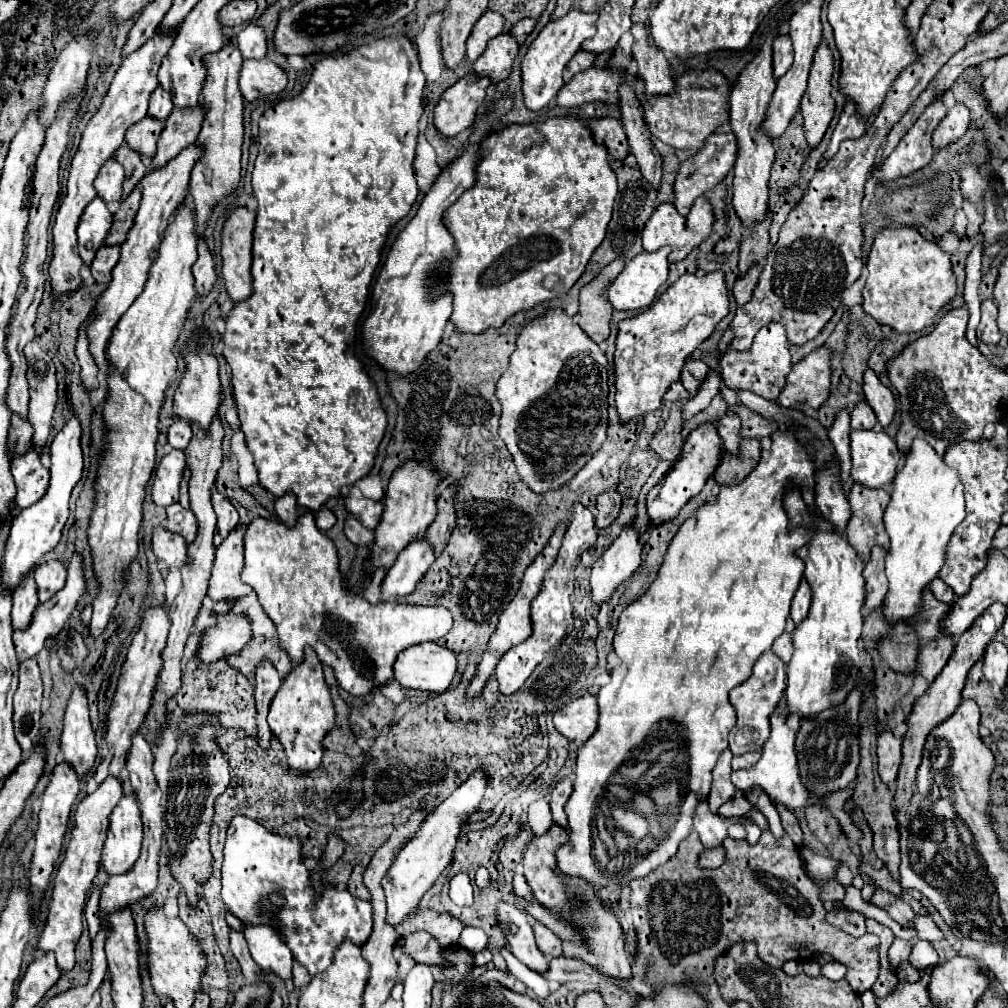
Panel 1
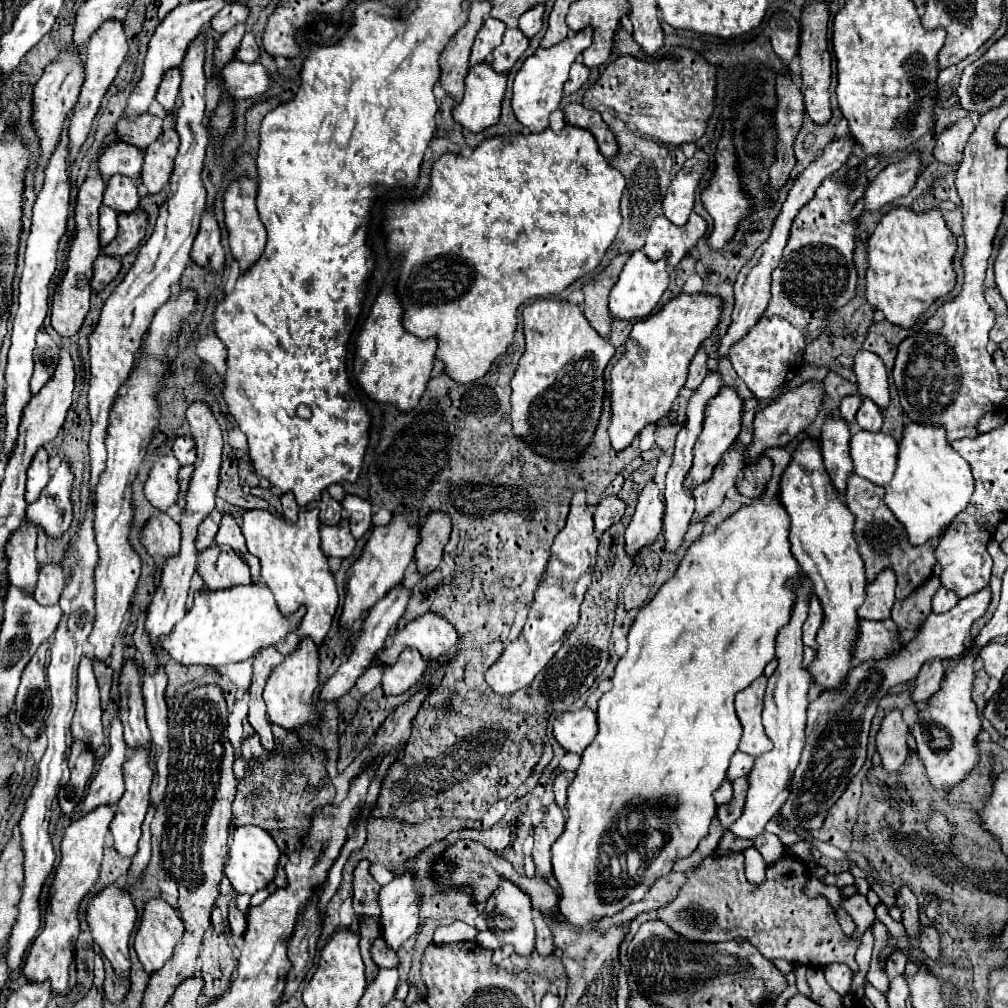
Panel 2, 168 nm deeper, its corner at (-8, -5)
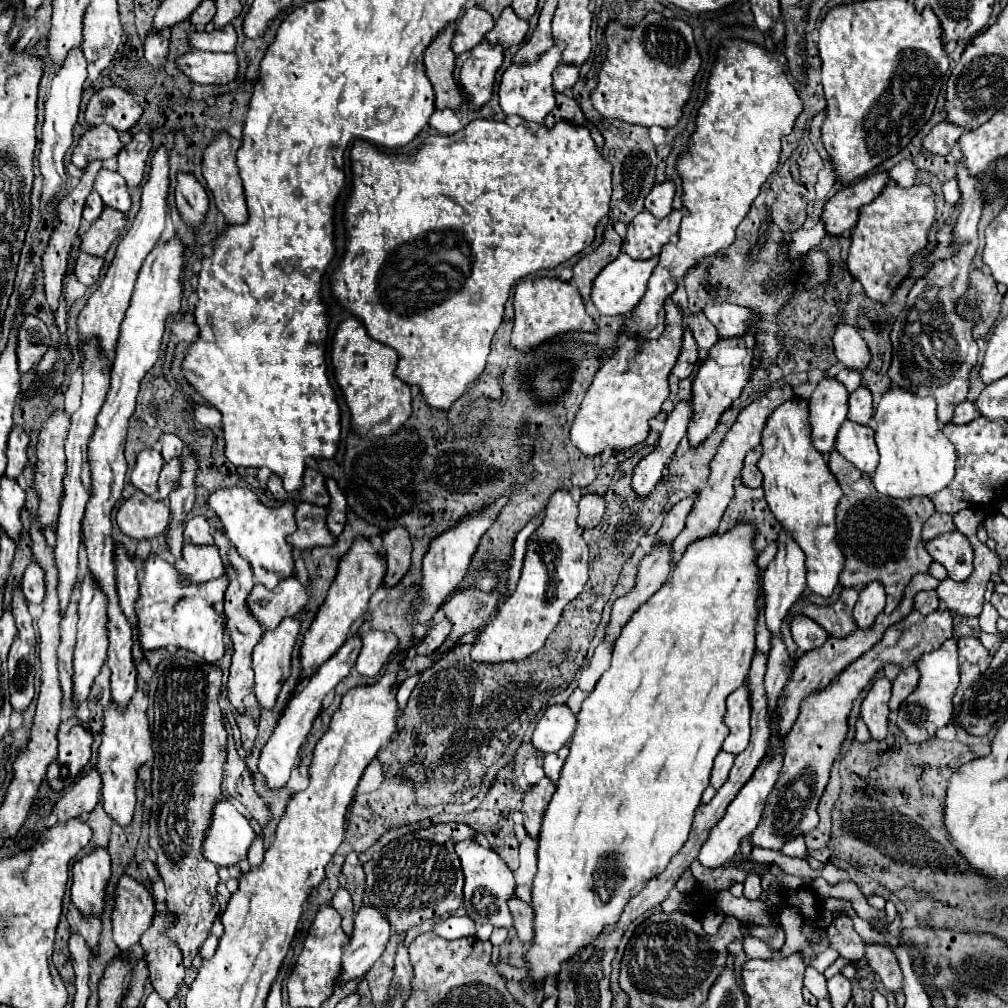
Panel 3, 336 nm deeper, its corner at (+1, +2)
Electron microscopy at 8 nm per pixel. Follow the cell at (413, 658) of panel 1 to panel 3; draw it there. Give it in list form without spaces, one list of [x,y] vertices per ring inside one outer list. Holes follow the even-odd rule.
[[[368,630],[362,632],[360,636],[362,636],[362,650],[358,654],[354,668],[364,676],[376,676],[388,662],[388,656],[398,646],[398,638],[394,634],[378,630]]]

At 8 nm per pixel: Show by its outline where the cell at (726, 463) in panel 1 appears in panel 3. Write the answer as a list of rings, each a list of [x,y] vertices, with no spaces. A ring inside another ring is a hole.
[[[752,450],[746,454],[744,458],[744,466],[742,466],[742,482],[750,488],[760,488],[762,486],[762,474],[758,470],[758,460],[760,460],[762,450]]]

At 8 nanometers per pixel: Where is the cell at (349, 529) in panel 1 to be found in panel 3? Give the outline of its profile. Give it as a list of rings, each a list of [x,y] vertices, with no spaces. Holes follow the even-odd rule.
[[[300,502],[296,506],[296,532],[288,536],[288,542],[298,546],[300,550],[314,546],[330,546],[334,544],[334,536],[326,528],[326,508],[318,508],[308,502]]]

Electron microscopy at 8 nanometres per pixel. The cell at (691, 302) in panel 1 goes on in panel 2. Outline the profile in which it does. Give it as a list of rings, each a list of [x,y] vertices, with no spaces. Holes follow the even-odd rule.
[[[679,293],[667,301],[659,313],[635,321],[627,339],[627,351],[611,369],[613,419],[609,437],[613,449],[625,449],[645,425],[659,421],[671,411],[671,403],[685,385],[687,365],[701,343],[715,331],[719,317],[721,297],[709,297],[709,293]]]

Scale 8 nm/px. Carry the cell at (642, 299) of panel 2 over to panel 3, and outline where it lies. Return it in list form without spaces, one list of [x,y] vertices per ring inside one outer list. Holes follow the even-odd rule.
[[[620,254],[612,264],[604,266],[604,270],[600,270],[600,274],[596,276],[596,280],[592,284],[592,294],[590,294],[598,312],[604,316],[630,314],[642,300],[642,296],[646,292],[648,278],[650,278],[652,270],[656,268],[656,264],[658,264],[656,256],[650,260],[634,260],[628,254]]]

